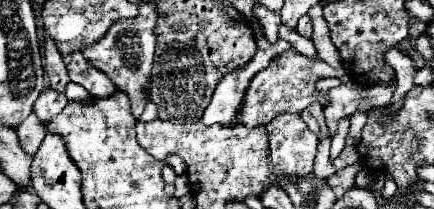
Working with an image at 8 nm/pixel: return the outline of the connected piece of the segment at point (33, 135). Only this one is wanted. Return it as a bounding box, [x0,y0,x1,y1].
[17,112,45,154]

